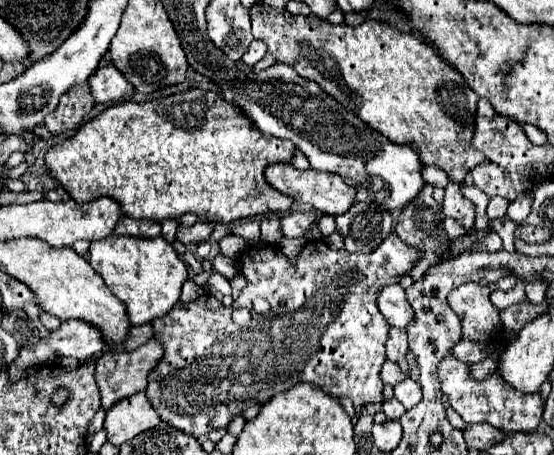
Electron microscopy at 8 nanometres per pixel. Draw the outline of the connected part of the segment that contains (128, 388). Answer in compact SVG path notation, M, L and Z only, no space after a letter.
M147 341L145 345L141 345L139 349L131 351L131 353L111 353L111 351L103 351L101 357L95 363L95 381L101 393L101 407L107 411L111 405L115 405L117 401L131 397L139 391L143 391L147 387L147 373L157 365L157 361L163 357L163 349L157 341Z

